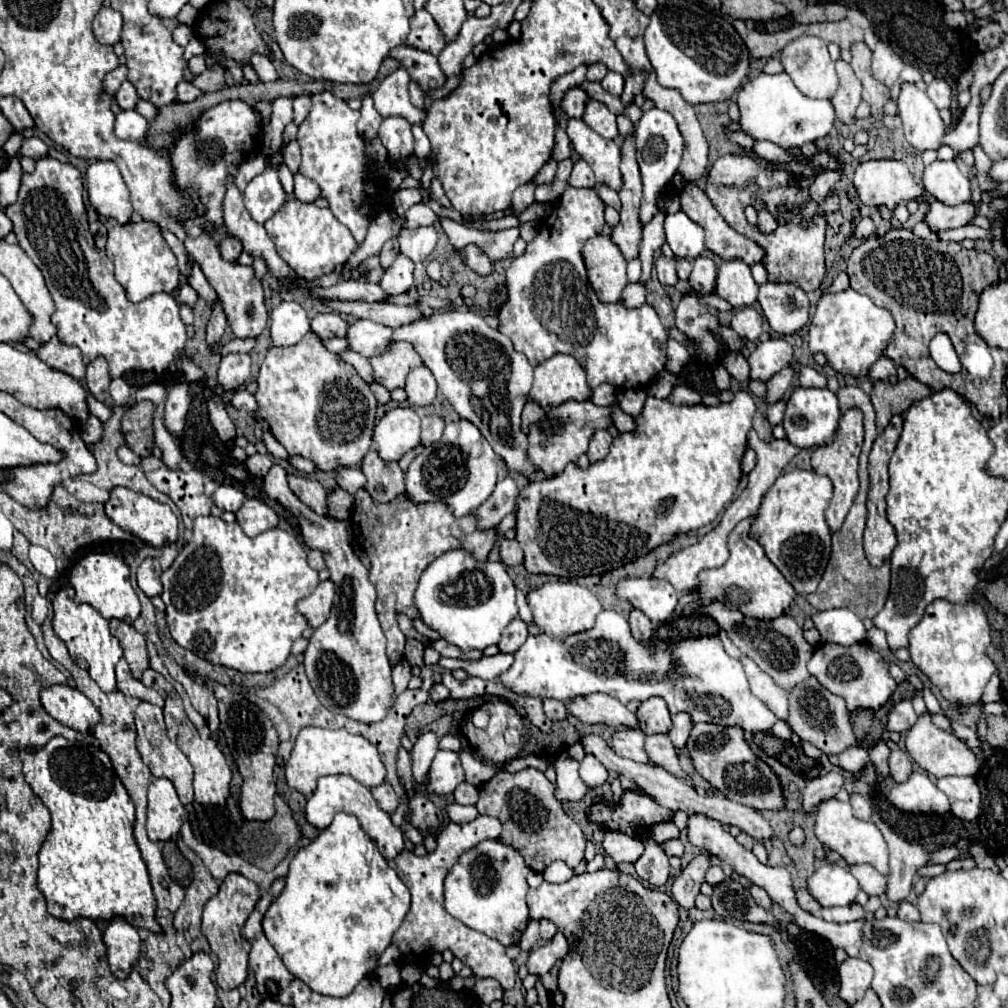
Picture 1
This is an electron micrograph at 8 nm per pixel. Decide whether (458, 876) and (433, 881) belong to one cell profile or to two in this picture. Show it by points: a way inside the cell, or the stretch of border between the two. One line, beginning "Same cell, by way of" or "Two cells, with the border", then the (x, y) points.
Two cells, with the border (468, 851), (465, 851), (465, 853), (463, 853), (459, 857), (459, 860), (451, 867), (451, 870), (448, 872), (448, 875), (444, 880), (444, 907)

